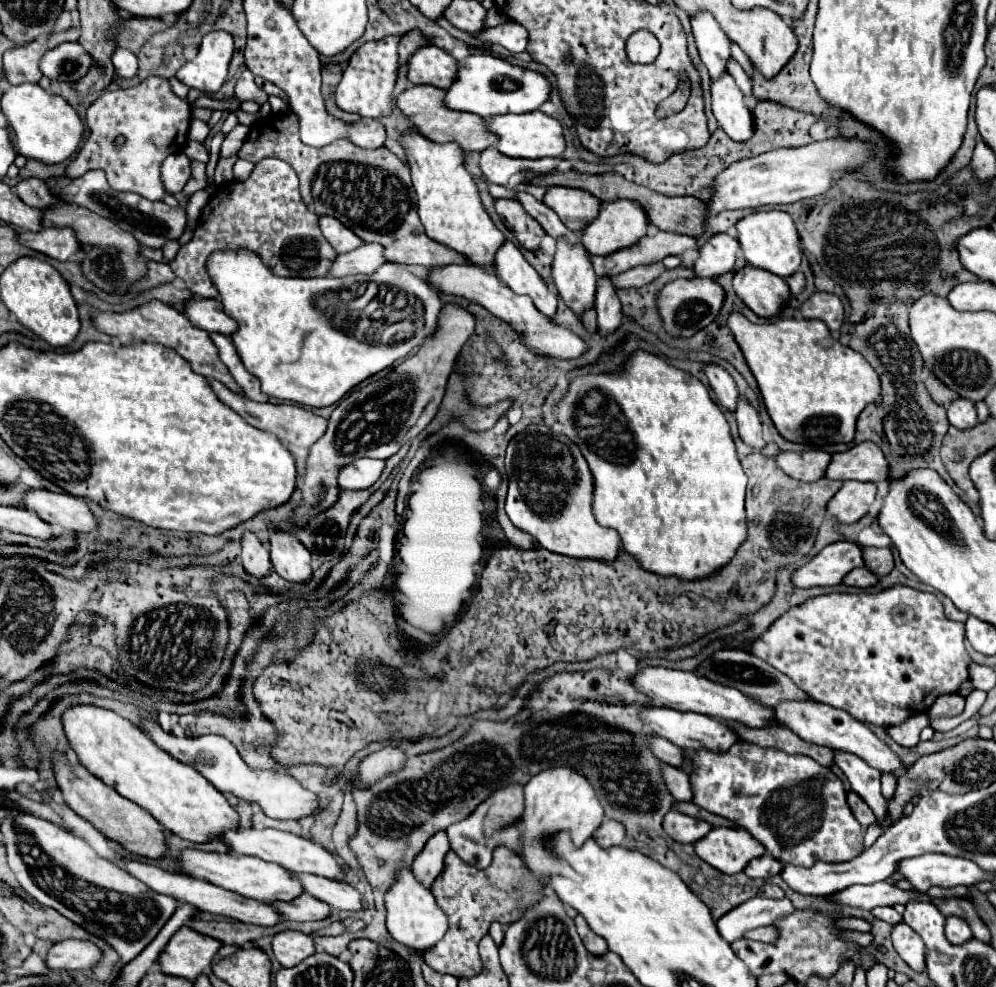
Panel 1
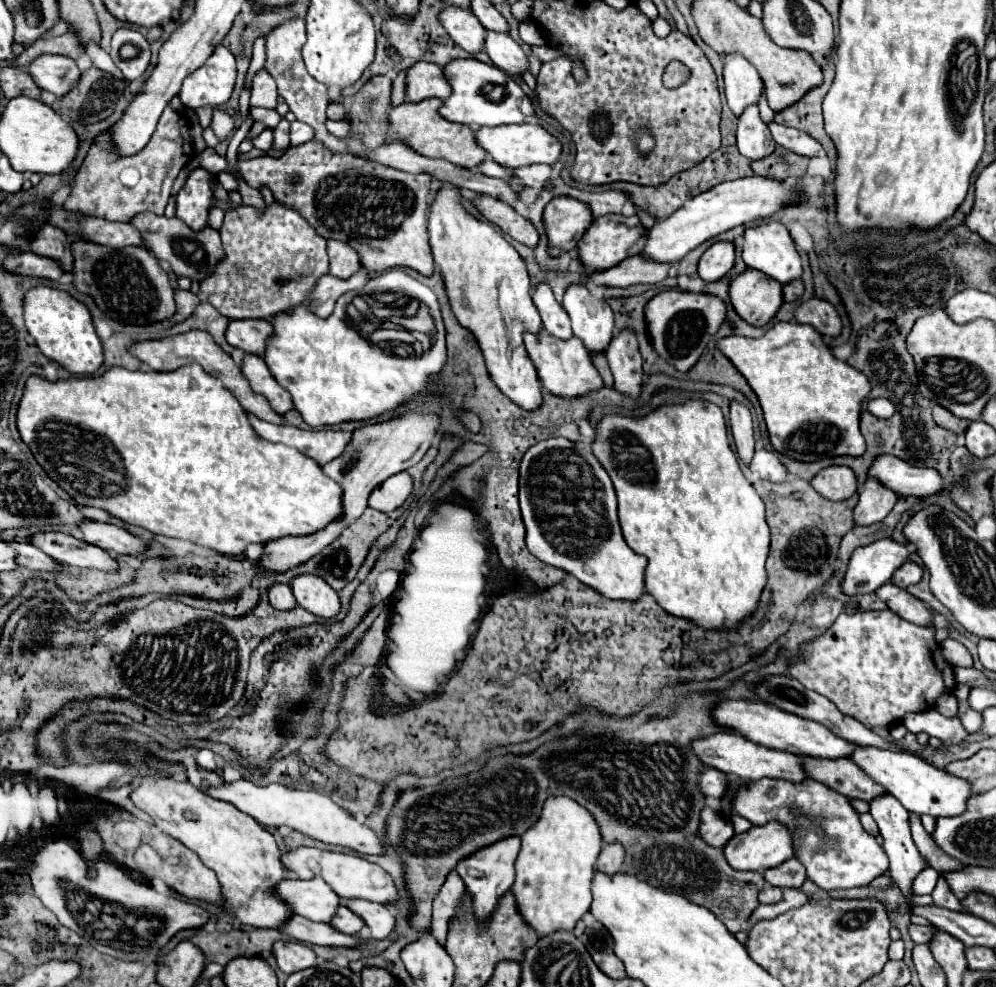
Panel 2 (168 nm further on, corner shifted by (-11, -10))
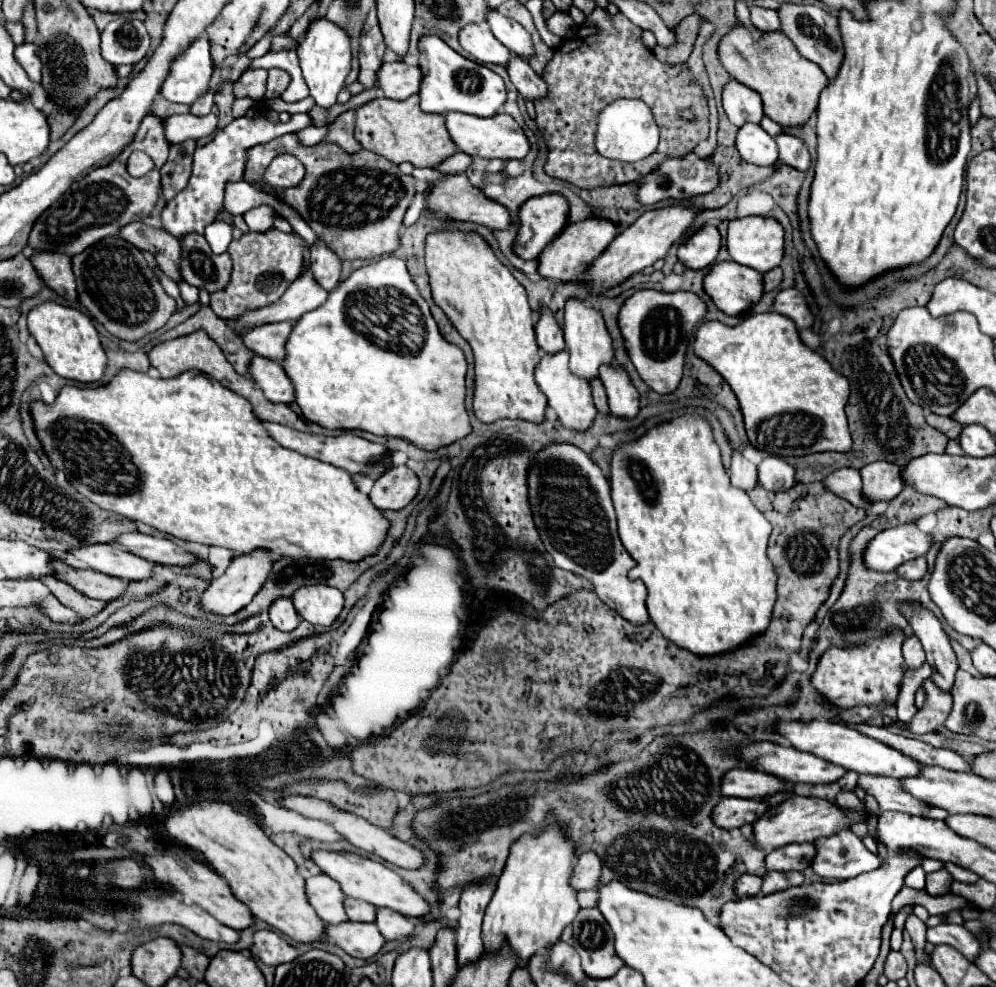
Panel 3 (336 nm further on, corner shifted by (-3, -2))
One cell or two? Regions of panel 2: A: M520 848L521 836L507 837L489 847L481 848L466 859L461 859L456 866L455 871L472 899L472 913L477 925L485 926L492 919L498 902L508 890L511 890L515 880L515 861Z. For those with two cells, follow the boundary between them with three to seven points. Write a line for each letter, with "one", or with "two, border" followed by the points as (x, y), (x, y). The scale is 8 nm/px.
A: one

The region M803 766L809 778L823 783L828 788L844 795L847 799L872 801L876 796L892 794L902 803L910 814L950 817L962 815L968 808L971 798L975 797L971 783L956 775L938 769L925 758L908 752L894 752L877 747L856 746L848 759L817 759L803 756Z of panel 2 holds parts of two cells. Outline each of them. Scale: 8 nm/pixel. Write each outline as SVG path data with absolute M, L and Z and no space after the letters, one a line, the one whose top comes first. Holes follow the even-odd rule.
M856 746L851 757L871 779L885 787L893 797L902 803L910 814L931 815L932 817L950 817L962 815L968 808L971 798L975 797L971 783L956 775L946 772L945 768L938 769L925 758L920 758L908 752L894 752L877 747Z
M803 756L803 766L809 778L823 783L847 799L872 801L889 794L885 787L871 779L851 758L817 759Z

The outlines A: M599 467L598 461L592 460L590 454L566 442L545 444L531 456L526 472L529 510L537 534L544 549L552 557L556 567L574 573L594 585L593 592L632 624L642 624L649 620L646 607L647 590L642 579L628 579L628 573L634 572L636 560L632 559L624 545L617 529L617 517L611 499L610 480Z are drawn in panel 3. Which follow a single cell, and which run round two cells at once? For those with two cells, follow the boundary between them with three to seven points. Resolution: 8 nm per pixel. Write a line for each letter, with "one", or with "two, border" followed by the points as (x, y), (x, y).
A: one

